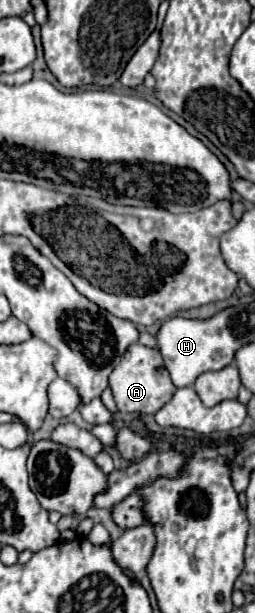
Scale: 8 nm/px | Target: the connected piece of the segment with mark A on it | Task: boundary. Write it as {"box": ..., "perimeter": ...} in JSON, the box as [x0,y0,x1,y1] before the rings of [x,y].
{"box":[110,343,176,413],"perimeter":[[[134,343],[126,349],[120,365],[112,371],[110,389],[114,393],[118,411],[122,411],[122,413],[156,413],[162,405],[166,405],[170,401],[176,387],[170,379],[168,369],[164,367],[160,351]]]}

